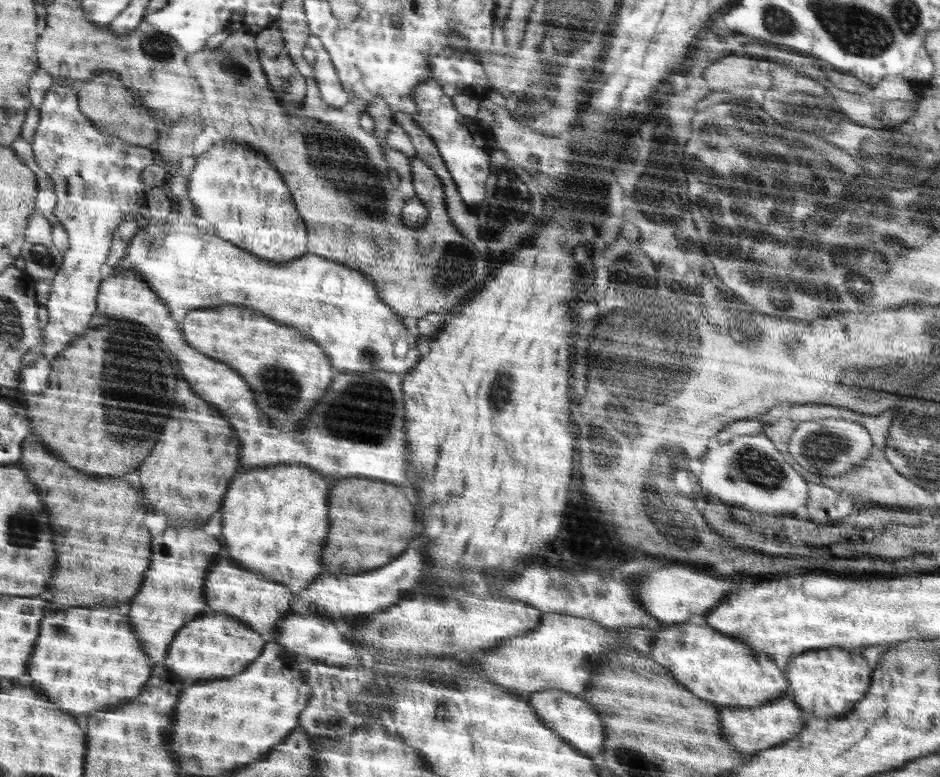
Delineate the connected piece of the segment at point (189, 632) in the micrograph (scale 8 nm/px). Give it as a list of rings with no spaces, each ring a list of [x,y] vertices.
[[[226,612],[205,614],[194,619],[190,624],[186,625],[186,628],[182,629],[182,634],[178,634],[178,638],[174,641],[174,650],[170,650],[170,658],[166,660],[166,664],[182,680],[190,680],[192,678],[196,682],[204,682],[214,681],[214,678],[230,678],[244,672],[264,652],[267,643],[260,635],[258,631],[246,626],[240,618],[232,614]]]

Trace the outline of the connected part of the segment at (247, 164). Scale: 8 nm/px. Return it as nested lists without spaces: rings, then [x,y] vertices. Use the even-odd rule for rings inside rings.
[[[228,140],[222,146],[213,146],[210,152],[202,154],[192,173],[189,196],[198,208],[198,216],[212,222],[216,226],[218,236],[236,242],[258,258],[288,262],[307,252],[307,228],[296,210],[285,179],[261,151],[253,150],[246,142]]]

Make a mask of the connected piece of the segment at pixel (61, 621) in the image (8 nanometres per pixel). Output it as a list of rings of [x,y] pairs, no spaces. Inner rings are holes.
[[[104,606],[72,608],[66,612],[52,612],[44,622],[46,626],[41,628],[42,640],[38,641],[38,648],[34,649],[34,662],[29,668],[29,675],[33,678],[33,686],[64,710],[77,716],[90,716],[104,708],[117,708],[116,704],[140,696],[153,677],[155,666],[142,652],[140,638],[134,634],[130,618],[122,616],[122,610]]]

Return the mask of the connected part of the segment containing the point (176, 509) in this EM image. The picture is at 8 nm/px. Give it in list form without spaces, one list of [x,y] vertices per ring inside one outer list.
[[[185,376],[182,382],[178,382],[180,406],[176,406],[174,418],[166,428],[166,434],[162,434],[162,442],[154,448],[154,454],[150,454],[150,458],[142,464],[142,490],[146,490],[146,498],[150,498],[150,506],[154,506],[156,512],[168,512],[170,518],[167,517],[167,522],[170,522],[170,526],[197,524],[205,527],[210,518],[224,508],[230,485],[238,476],[238,472],[245,470],[241,466],[240,452],[240,448],[244,446],[240,442],[241,438],[236,436],[232,424],[224,416],[220,416],[220,407],[202,398],[201,394],[193,389],[192,383],[188,382],[189,379]]]

